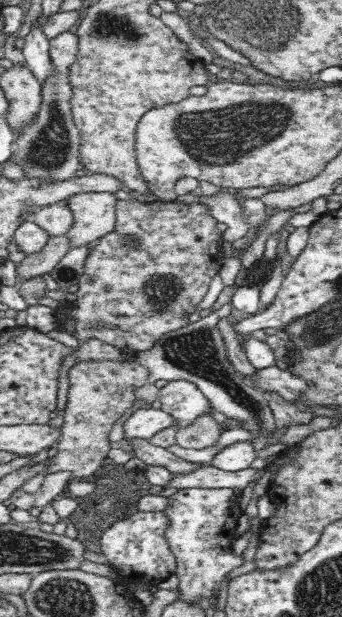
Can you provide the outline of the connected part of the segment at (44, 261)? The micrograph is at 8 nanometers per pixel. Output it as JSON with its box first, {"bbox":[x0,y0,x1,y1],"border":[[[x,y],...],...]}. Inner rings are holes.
{"bbox":[16,236,71,283],"border":[[[51,236],[38,252],[25,256],[20,266],[16,268],[21,279],[20,283],[44,273],[50,274],[69,250],[71,250],[71,240],[67,236]]]}

